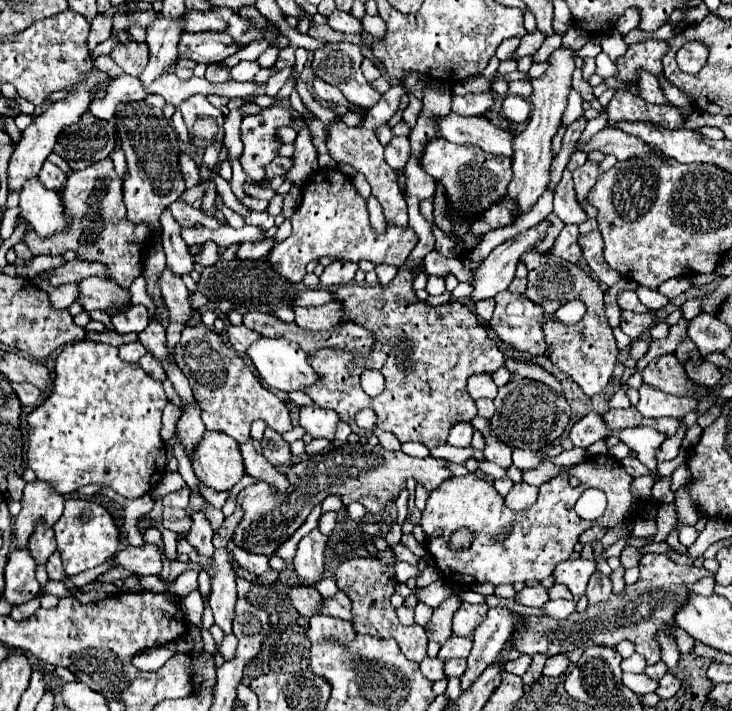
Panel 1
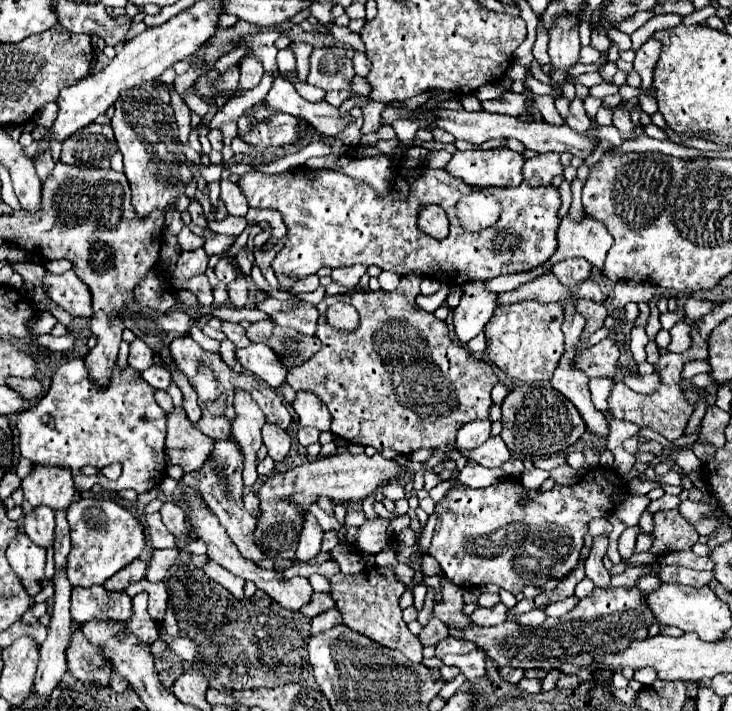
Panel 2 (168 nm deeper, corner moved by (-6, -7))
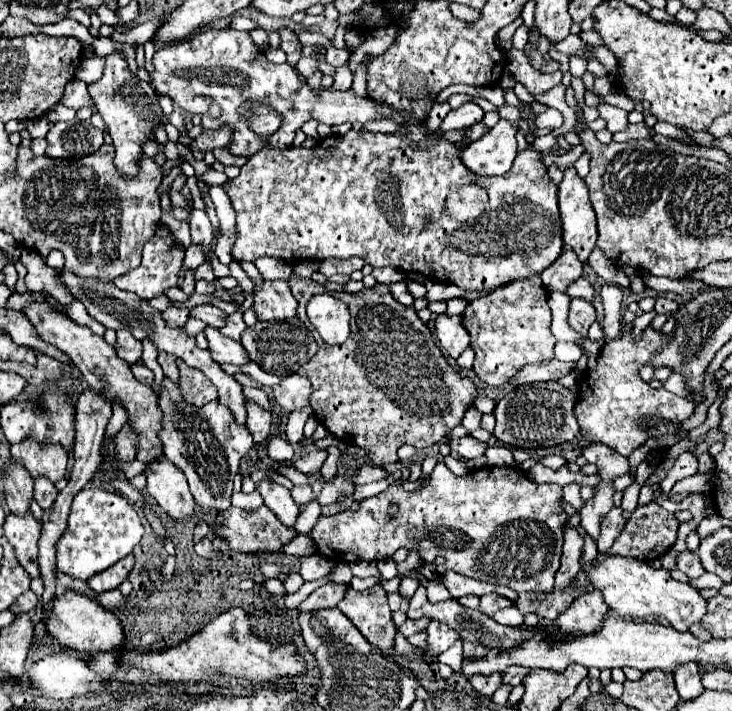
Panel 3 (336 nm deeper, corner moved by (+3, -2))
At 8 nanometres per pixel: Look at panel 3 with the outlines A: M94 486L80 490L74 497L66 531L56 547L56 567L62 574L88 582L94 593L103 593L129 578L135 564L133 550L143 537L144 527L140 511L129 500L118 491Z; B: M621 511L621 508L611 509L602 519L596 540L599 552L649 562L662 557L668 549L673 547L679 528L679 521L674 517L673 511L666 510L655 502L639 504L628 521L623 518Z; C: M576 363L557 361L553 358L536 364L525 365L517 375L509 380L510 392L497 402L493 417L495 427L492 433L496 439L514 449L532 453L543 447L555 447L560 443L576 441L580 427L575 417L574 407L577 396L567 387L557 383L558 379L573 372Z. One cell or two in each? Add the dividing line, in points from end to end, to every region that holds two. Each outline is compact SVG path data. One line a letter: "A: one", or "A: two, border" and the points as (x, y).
A: two, border (132, 554), (120, 558), (106, 569), (93, 574), (86, 581)
B: two, border (627, 521), (616, 537), (606, 552)
C: two, border (556, 380), (539, 381), (512, 387)

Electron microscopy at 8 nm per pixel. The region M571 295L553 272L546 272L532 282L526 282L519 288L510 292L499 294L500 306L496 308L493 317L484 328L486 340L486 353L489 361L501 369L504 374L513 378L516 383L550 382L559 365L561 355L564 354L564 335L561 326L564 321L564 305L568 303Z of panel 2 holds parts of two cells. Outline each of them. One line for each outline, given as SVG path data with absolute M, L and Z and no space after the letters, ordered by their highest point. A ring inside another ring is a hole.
M546 272L532 282L526 282L519 288L510 292L499 294L500 304L517 303L522 301L536 300L540 303L561 303L563 306L568 303L571 295L553 272Z
M529 300L500 304L484 328L489 361L516 383L550 382L564 354L563 321L564 307L561 303Z

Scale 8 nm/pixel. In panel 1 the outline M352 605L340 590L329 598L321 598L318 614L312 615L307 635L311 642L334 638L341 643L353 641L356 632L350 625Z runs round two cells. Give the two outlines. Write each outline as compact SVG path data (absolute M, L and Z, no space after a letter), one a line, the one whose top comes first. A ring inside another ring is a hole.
M337 590L333 596L329 598L321 598L321 604L318 606L318 614L330 615L350 621L352 618L352 605L350 599L340 590Z
M312 615L309 622L307 635L311 642L318 642L334 638L341 643L353 641L356 632L350 621L331 617L330 615Z

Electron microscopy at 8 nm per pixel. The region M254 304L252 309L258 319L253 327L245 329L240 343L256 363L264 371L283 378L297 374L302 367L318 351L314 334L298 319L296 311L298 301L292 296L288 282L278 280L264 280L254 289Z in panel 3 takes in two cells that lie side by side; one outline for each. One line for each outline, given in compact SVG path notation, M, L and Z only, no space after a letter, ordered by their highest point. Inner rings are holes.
M264 280L254 289L252 309L259 321L280 321L296 316L298 301L292 296L288 282Z
M298 317L280 321L258 320L253 327L245 330L239 342L250 356L250 360L264 371L278 375L280 378L297 374L299 367L318 351L314 334Z

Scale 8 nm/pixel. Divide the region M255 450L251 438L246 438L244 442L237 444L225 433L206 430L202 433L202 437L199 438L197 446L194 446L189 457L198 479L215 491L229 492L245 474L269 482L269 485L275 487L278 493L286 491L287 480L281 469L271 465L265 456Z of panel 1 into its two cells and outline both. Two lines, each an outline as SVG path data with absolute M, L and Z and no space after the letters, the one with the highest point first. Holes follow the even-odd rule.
M204 431L190 454L198 479L215 491L229 492L245 475L237 442L214 431Z
M246 438L244 442L238 443L238 447L246 475L269 482L269 485L275 487L278 493L286 491L287 480L284 473L281 472L281 469L271 465L265 456L255 451L251 438Z

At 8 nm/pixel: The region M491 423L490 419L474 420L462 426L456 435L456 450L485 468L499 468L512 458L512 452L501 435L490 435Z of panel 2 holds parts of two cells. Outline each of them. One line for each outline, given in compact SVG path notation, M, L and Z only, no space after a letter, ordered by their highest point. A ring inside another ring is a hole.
M490 419L474 420L462 426L456 435L456 450L471 450L484 444L490 437L491 423Z
M490 435L489 439L478 448L463 450L461 454L467 459L475 460L478 465L485 466L485 468L503 467L503 464L512 458L512 452L504 444L501 435Z

